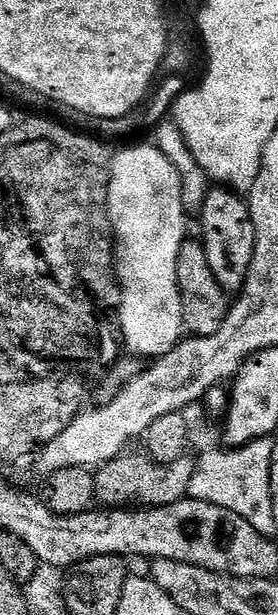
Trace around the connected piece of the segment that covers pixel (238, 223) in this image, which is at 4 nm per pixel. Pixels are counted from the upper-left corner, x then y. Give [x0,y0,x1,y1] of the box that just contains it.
[200,187,254,295]

